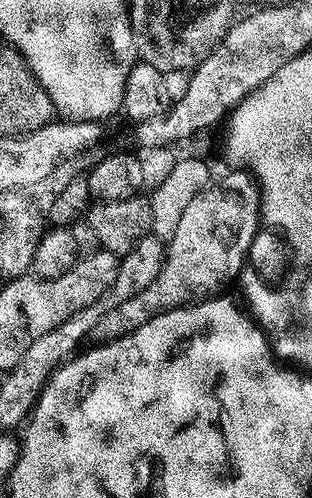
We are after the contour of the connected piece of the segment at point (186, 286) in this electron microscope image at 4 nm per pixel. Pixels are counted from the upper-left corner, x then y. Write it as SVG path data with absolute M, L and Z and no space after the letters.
M229 171L222 181L216 181L199 191L180 216L179 225L168 238L159 279L155 279L155 283L150 283L144 291L139 291L135 299L127 299L127 303L121 303L118 308L102 315L91 334L94 342L114 341L137 330L155 315L216 297L233 277L242 276L249 248L259 228L261 191L257 182L245 171Z

